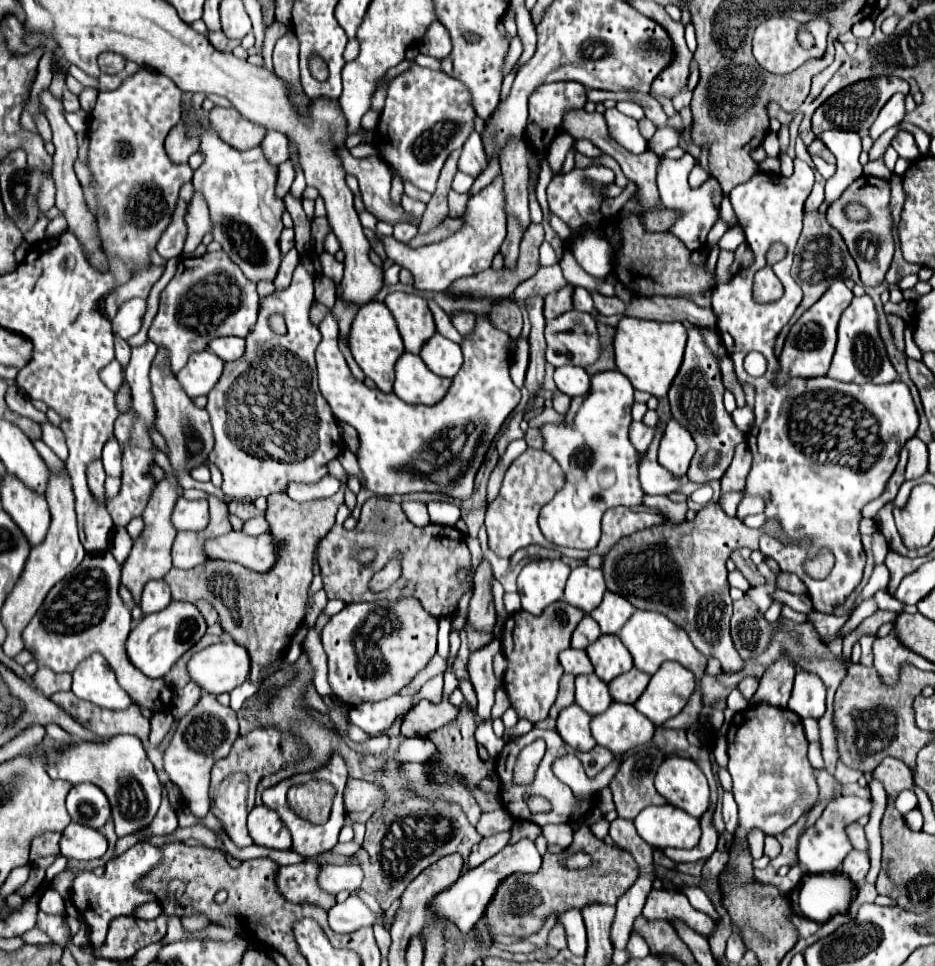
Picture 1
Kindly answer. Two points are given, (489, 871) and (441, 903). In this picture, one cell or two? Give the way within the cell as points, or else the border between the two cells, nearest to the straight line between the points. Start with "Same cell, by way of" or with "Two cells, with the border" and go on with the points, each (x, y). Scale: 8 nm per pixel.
Same cell, by way of (467, 888)

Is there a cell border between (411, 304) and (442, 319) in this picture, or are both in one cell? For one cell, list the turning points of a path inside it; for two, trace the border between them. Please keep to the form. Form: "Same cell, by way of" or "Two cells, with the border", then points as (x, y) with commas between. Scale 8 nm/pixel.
Two cells, with the border (427, 298), (428, 306), (430, 307), (430, 310), (432, 311), (435, 320), (435, 327), (437, 333)

